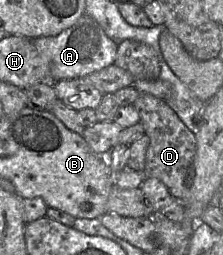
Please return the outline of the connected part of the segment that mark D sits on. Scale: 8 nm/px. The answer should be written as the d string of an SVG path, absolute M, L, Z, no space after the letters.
M139 93L132 105L138 111L140 123L149 138L144 176L159 179L175 199L182 201L185 197L186 178L196 153L195 135L179 119L175 111L160 98L149 93Z

